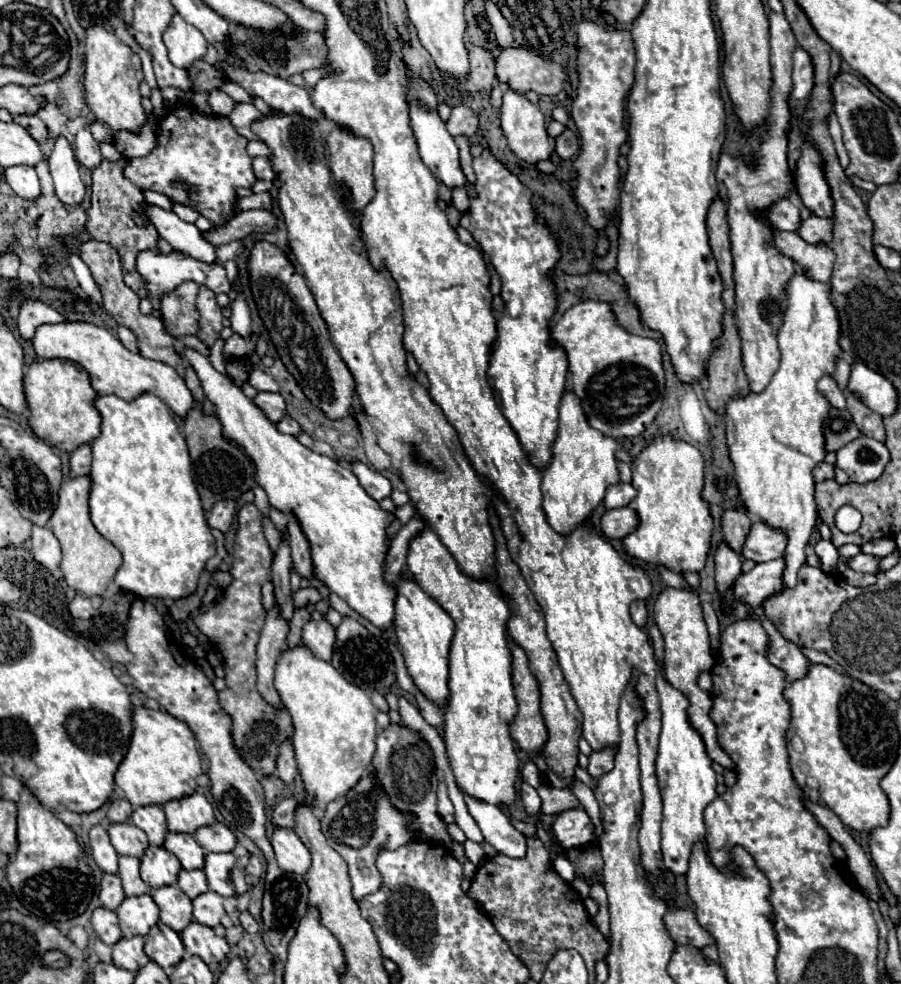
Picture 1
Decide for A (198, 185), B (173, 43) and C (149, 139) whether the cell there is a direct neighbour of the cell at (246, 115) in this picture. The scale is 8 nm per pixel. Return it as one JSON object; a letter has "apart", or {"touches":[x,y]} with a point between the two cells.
{"A":{"touches":[235,129]},"B":"apart","C":"apart"}

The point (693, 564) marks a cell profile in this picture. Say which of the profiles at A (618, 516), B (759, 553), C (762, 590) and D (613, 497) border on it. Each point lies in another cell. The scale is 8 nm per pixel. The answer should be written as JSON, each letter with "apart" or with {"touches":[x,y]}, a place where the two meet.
{"A":{"touches":[636,520]},"B":"apart","C":"apart","D":{"touches":[635,495]}}

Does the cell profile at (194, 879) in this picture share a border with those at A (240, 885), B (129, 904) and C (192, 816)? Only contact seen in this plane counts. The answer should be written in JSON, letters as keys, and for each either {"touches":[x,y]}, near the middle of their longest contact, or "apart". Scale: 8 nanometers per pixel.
{"A":"apart","B":"apart","C":"apart"}

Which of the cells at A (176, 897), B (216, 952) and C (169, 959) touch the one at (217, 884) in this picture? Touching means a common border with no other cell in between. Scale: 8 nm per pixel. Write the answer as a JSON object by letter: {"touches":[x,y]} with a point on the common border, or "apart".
{"A":"apart","B":"apart","C":"apart"}

